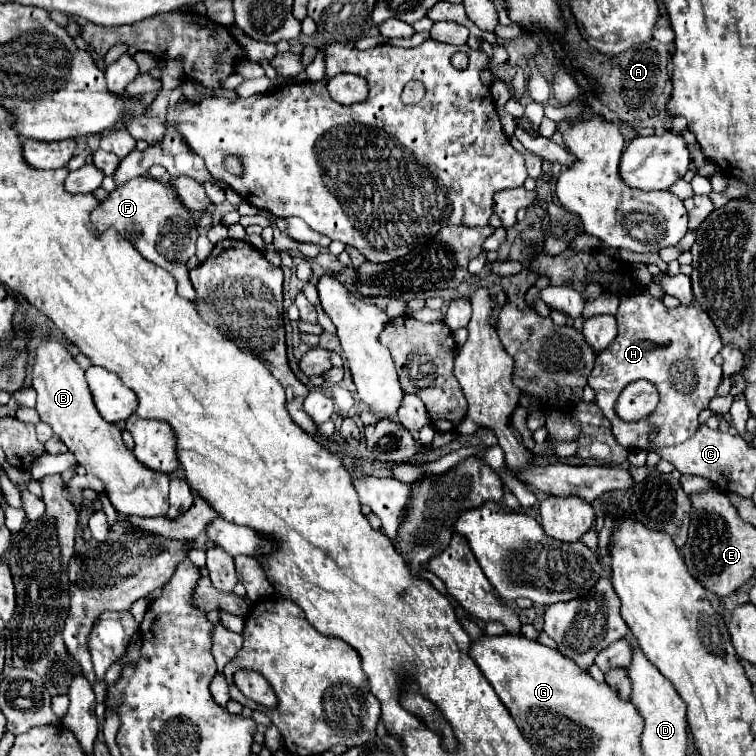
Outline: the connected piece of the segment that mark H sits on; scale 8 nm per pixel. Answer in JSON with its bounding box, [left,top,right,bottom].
[523,242,723,448]

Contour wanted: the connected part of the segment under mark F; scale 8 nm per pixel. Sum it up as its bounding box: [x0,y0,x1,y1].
[91,176,199,302]

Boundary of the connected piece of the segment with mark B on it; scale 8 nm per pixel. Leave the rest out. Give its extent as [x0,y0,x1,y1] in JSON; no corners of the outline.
[33,338,169,516]

